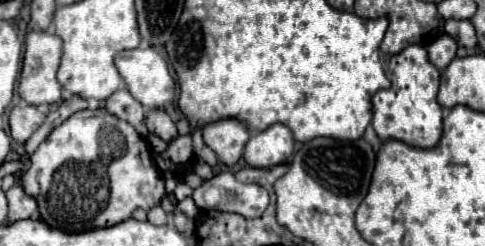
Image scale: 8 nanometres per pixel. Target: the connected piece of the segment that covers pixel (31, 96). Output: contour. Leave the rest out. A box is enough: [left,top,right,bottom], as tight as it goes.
[18,31,60,105]

